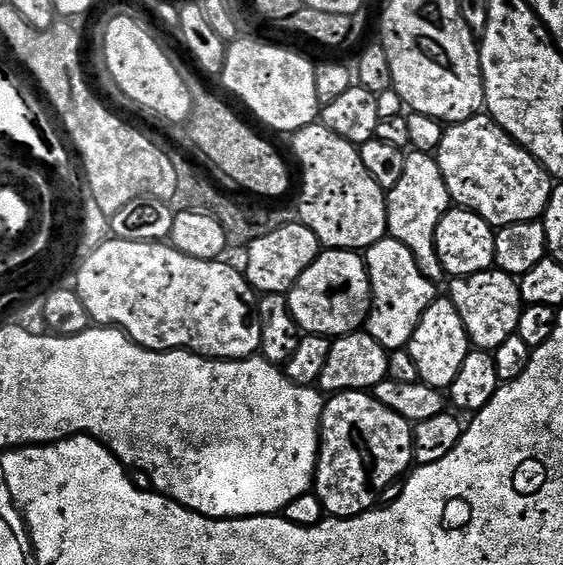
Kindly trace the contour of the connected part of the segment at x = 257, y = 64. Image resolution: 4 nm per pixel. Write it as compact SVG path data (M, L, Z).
M238 39L228 46L225 67L219 76L219 81L222 81L267 128L278 129L281 133L292 135L298 129L312 125L318 120L322 104L315 91L316 74L314 62L309 62L301 53L292 53L281 45L268 45L265 41Z

